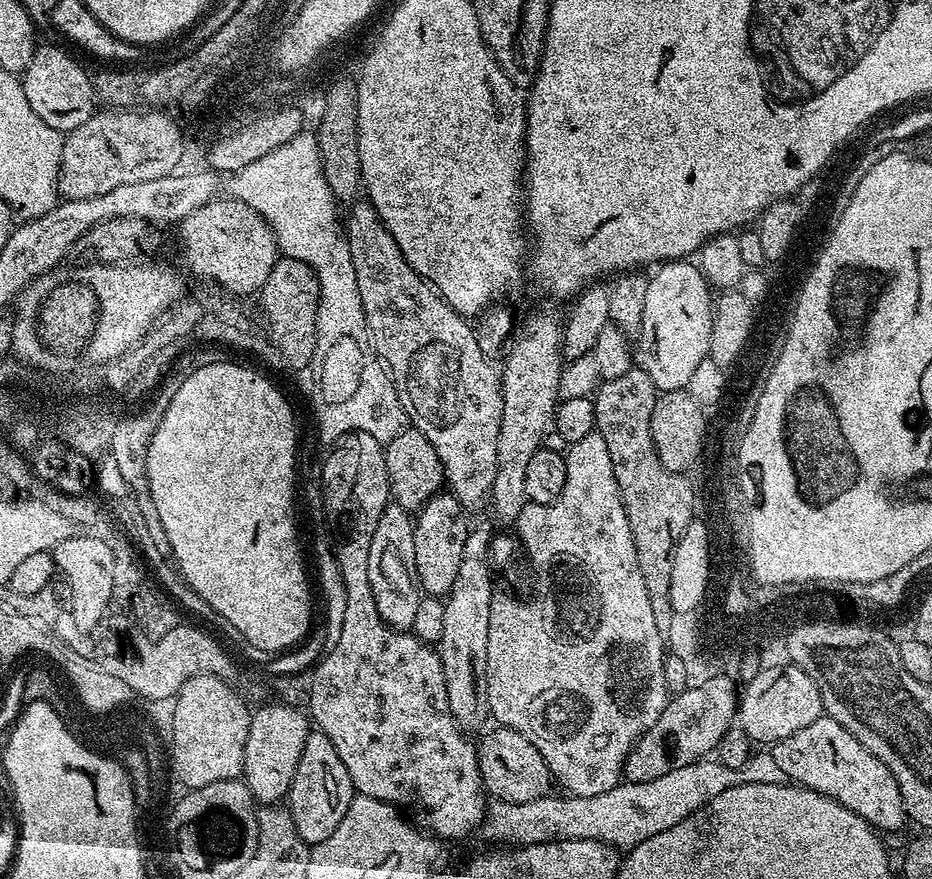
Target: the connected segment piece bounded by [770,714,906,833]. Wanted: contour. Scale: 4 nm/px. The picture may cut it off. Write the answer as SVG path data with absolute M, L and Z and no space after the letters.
M827 714L790 734L790 738L771 745L770 751L791 783L838 801L881 833L896 832L906 824L902 794L898 782L894 782L894 774L846 726L834 722Z

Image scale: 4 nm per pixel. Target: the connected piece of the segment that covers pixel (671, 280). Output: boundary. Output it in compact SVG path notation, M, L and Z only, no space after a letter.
M669 260L648 276L646 310L642 310L638 337L638 367L650 374L650 382L660 392L687 389L694 369L709 359L714 296L699 267L688 263L692 262Z

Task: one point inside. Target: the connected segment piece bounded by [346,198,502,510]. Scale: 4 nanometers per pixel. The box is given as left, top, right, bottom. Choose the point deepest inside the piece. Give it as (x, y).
(448, 390)

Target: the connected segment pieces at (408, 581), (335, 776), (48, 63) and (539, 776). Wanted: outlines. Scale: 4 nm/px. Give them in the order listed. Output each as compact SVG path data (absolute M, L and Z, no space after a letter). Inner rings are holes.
M389 502L378 518L378 526L374 526L374 534L370 538L368 551L368 581L374 594L374 606L382 622L393 630L411 629L414 614L418 610L418 602L422 593L412 571L414 562L414 523L410 512L402 506Z
M318 730L309 731L306 746L302 746L302 758L298 758L292 788L286 797L296 833L304 839L305 844L315 846L326 842L326 838L338 830L338 822L346 818L353 795L350 774L346 774L346 766L342 766L342 758L338 758L338 750L334 750L330 738Z
M41 43L37 47L34 58L30 58L30 66L22 73L22 83L30 110L34 110L46 126L62 134L73 132L97 111L98 97L90 72L88 74L70 53L63 52L56 44Z
M499 726L490 728L479 737L481 740L476 744L478 770L485 793L492 800L502 802L534 802L534 798L549 795L551 788L548 787L554 784L552 773L548 771L542 754L538 754L535 746L522 738L518 730Z

